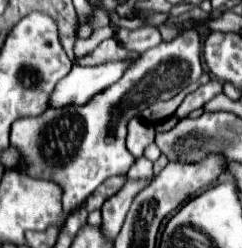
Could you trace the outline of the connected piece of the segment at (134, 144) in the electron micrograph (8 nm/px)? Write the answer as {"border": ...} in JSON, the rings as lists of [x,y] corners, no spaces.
{"border":[[[134,117],[130,123],[128,123],[128,137],[126,137],[126,145],[128,145],[128,151],[134,155],[134,157],[140,157],[142,151],[154,143],[154,127],[146,125],[144,121],[140,121],[138,117]]]}

